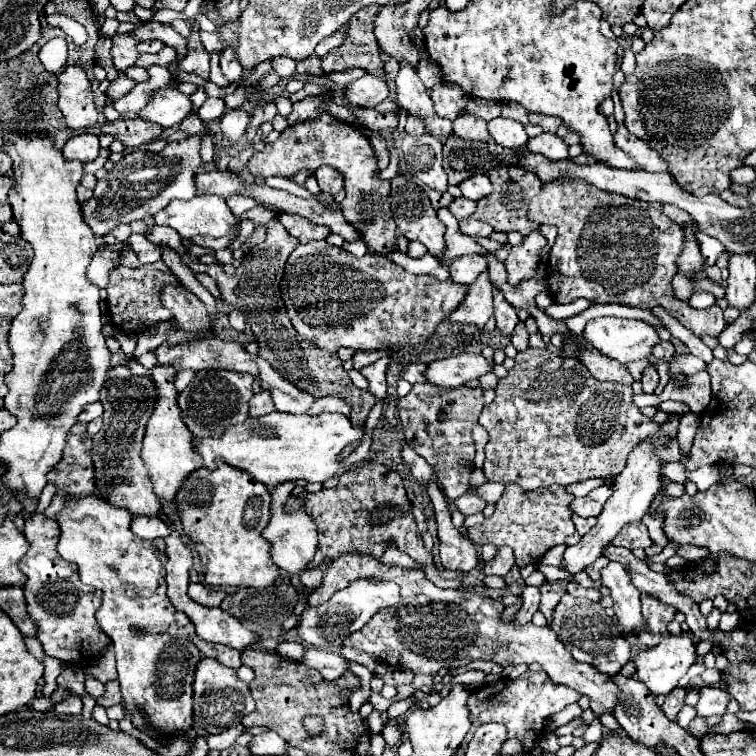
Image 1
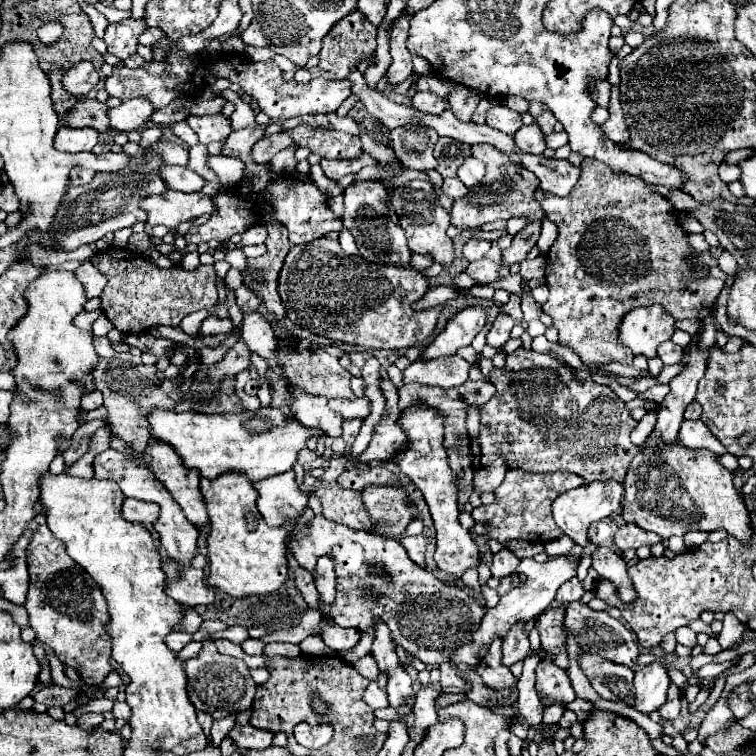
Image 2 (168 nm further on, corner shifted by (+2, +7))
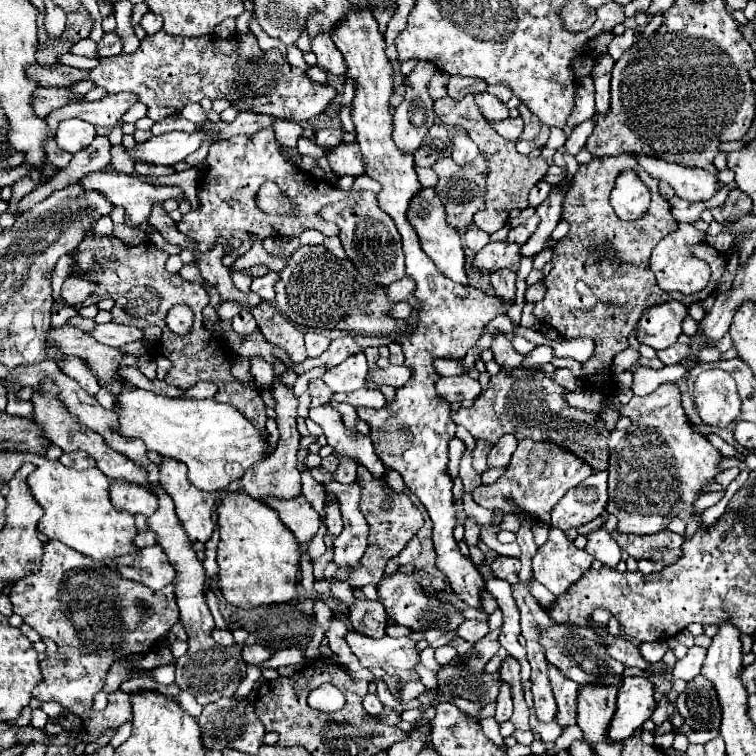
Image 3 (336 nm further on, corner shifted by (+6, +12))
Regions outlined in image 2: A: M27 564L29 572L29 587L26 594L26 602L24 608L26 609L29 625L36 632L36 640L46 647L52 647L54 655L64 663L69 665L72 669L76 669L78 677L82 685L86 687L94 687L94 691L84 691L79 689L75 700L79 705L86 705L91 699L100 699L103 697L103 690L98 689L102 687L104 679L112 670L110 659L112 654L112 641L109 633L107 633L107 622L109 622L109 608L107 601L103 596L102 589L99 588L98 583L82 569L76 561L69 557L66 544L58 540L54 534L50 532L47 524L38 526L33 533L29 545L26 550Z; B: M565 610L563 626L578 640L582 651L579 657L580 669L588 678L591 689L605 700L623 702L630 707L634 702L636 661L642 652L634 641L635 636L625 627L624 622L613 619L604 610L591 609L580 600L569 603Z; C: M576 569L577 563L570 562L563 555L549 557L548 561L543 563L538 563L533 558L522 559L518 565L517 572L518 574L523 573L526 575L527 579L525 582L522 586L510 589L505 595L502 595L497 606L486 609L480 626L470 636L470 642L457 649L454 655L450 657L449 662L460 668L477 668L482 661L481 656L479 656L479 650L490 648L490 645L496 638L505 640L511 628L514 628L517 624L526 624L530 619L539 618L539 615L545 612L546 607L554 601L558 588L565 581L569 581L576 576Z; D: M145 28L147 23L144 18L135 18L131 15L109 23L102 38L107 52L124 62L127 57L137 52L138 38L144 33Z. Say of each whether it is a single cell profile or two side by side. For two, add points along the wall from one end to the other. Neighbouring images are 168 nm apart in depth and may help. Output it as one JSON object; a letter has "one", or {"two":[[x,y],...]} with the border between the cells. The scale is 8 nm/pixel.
{"A":"one","B":{"two":[[582,652],[597,653],[613,662],[625,664],[634,669]]},"C":"one","D":"one"}

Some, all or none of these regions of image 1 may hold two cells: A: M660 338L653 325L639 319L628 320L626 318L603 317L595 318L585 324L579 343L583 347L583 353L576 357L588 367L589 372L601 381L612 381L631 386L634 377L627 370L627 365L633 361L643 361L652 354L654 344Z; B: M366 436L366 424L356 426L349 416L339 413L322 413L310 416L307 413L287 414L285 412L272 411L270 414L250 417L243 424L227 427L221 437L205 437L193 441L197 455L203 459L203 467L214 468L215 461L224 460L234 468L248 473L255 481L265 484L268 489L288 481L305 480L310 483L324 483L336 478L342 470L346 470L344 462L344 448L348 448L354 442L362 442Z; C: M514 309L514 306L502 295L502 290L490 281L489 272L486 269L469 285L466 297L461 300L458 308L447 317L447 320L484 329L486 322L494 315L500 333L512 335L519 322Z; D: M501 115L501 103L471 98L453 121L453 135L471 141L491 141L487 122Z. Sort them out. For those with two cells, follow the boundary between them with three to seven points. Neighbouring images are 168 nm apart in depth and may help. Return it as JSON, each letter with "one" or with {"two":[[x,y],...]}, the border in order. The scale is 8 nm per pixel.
{"A":{"two":[[582,335],[582,338],[597,351],[626,365]]},"B":"one","C":{"two":[[494,284],[492,286],[493,314]]},"D":{"two":[[460,114],[466,113],[481,117],[486,123]]}}

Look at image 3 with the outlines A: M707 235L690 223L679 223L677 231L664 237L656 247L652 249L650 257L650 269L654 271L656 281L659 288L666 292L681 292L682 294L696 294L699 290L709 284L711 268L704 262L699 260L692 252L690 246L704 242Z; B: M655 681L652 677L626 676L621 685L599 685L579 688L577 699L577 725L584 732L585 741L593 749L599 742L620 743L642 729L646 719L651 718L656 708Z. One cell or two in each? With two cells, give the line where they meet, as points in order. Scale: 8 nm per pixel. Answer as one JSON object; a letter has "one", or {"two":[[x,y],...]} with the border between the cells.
{"A":"one","B":{"two":[[618,686],[614,701],[614,712],[607,731],[607,741]]}}

